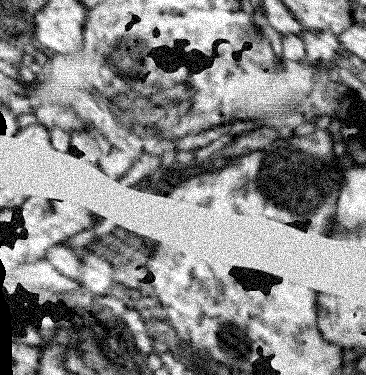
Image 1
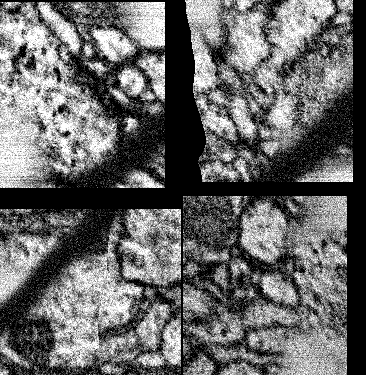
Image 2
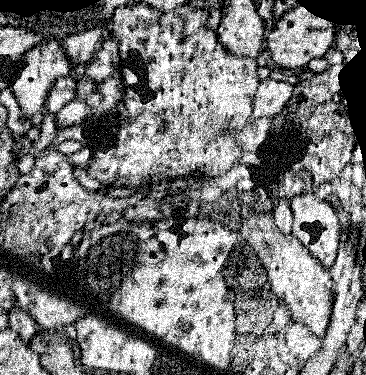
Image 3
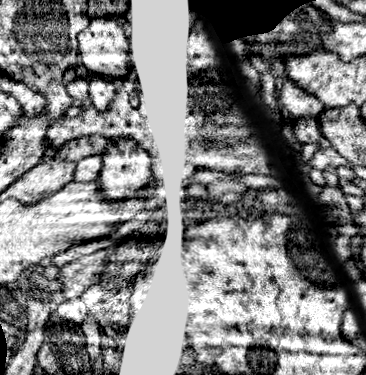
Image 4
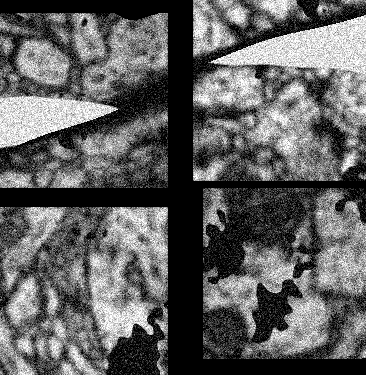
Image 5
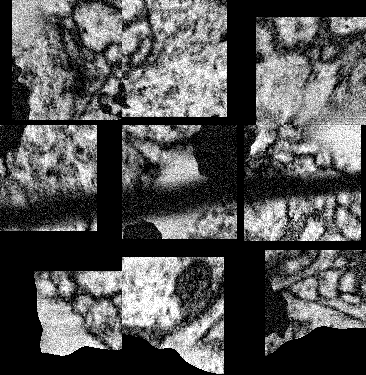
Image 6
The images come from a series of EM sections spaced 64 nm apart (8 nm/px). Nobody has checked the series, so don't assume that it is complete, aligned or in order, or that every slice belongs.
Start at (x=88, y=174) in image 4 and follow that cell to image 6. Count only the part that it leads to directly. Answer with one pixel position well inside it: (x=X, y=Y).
(x=322, y=159)

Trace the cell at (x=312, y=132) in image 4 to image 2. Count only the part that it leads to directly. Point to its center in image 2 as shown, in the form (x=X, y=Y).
(x=129, y=79)

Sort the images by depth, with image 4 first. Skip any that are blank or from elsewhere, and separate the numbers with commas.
4, 1, 2, 5, 3, 6

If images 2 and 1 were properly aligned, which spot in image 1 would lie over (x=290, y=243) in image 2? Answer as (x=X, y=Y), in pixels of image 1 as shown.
(x=82, y=34)

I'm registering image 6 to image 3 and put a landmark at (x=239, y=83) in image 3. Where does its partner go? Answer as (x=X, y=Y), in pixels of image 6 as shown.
(x=293, y=69)

